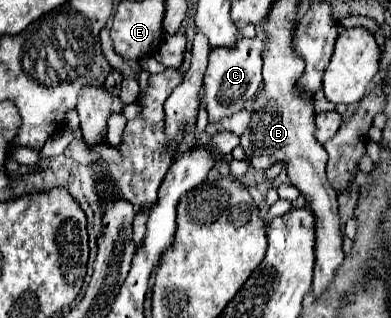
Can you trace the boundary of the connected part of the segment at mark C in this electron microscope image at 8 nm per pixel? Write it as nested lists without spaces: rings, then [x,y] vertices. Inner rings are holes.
[[[237,39],[235,47],[213,47],[209,55],[209,65],[205,71],[205,101],[209,111],[209,121],[215,123],[229,117],[245,107],[249,99],[257,93],[261,85],[261,51],[265,49],[263,39]]]

